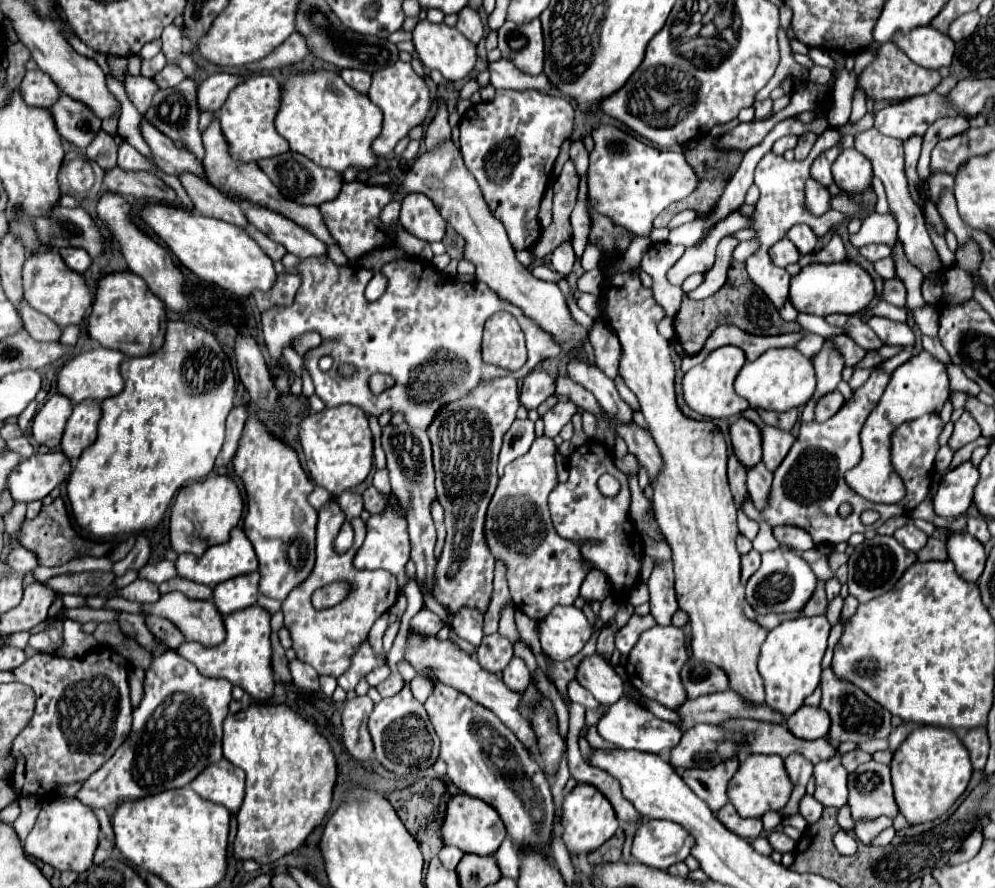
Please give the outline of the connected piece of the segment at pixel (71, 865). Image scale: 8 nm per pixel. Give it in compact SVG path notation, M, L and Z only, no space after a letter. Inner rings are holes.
M51 796L43 804L35 826L23 844L27 854L51 864L61 872L63 870L85 872L93 864L97 842L99 842L99 820L95 818L93 810L81 804L77 798Z

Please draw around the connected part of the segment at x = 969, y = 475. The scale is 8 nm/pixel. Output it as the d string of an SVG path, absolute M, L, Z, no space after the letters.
M963 462L955 470L947 472L933 498L935 514L941 518L961 516L973 502L973 488L979 480L979 472L971 462Z

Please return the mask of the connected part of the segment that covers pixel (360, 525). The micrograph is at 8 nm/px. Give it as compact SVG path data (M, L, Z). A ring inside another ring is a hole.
M331 500L329 504L325 504L319 510L315 566L311 570L311 576L307 580L303 580L303 584L299 584L299 588L293 588L293 592L289 592L287 600L281 606L281 610L285 614L285 626L291 632L293 650L295 650L297 658L311 664L321 676L327 674L327 676L335 676L335 678L339 678L349 668L351 656L357 652L359 644L367 638L375 620L381 614L385 614L395 604L395 600L399 596L397 580L389 572L385 572L385 570L361 572L353 566L355 552L361 548L361 544L365 540L365 522L361 518L351 520L351 526L355 532L353 546L343 554L339 554L335 550L333 542L335 542L343 524L345 524L345 514L341 512L341 508L337 506L335 500ZM333 582L347 582L351 586L349 594L345 596L345 600L341 600L333 608L315 610L311 604L311 594L317 588L323 588L323 586L333 584Z

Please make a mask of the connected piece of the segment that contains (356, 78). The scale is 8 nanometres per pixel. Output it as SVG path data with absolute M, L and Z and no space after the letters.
M343 70L341 72L341 78L351 88L355 88L357 92L363 92L363 94L367 94L367 88L371 86L371 74L367 74L363 70Z

